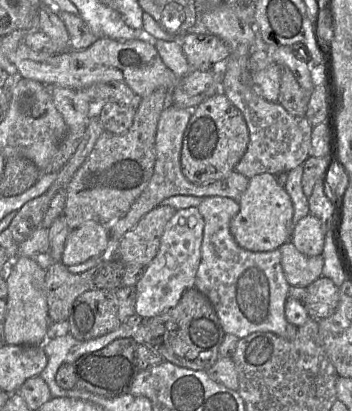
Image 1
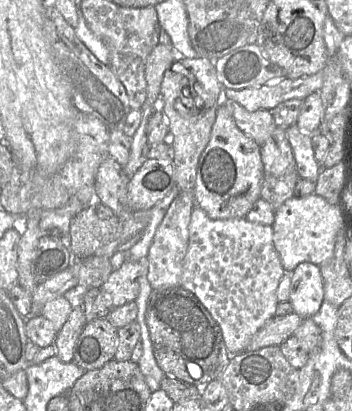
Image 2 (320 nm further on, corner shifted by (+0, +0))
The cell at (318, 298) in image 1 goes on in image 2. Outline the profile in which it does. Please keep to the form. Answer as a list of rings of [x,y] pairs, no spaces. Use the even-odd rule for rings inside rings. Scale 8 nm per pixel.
[[[295,312],[283,316],[274,316],[252,337],[246,347],[255,351],[267,346],[280,346],[302,323],[303,318]]]

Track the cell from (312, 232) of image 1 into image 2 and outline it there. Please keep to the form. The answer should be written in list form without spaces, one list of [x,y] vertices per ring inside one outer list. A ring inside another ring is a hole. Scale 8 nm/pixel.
[[[302,262],[292,271],[289,301],[293,311],[303,319],[319,311],[324,301],[324,286],[318,265]]]

